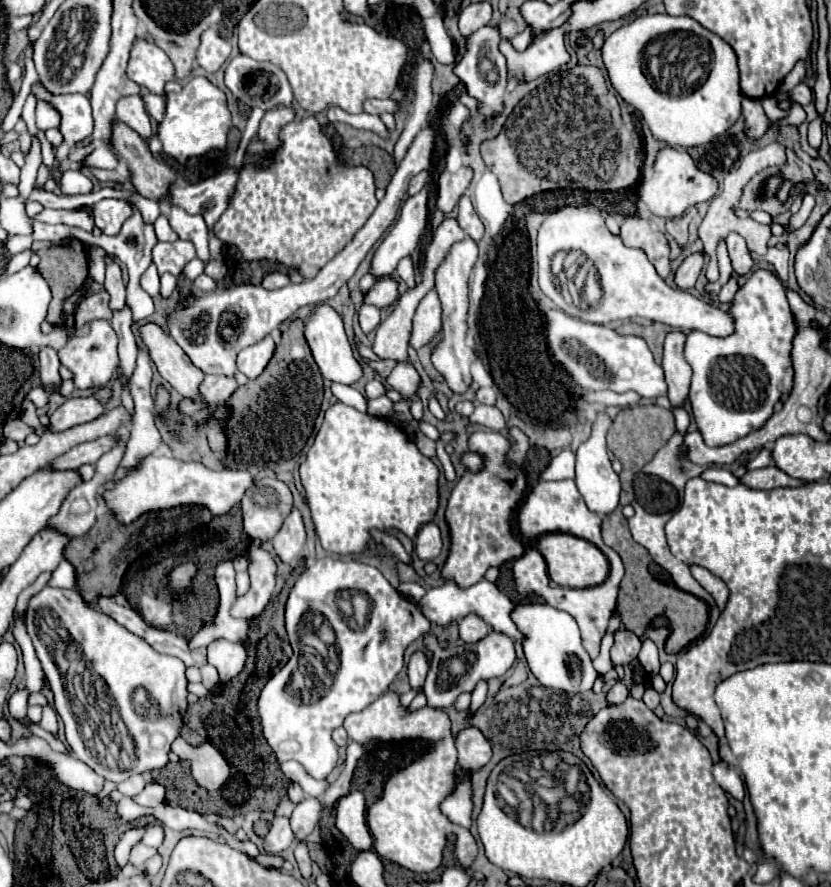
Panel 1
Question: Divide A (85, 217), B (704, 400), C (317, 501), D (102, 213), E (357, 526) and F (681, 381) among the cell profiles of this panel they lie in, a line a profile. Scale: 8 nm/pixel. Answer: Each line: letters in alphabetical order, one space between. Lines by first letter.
A
B
C E
D
F

